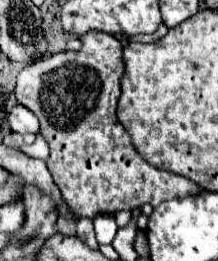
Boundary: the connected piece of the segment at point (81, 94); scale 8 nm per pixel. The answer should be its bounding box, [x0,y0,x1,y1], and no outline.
[16,31,202,217]

